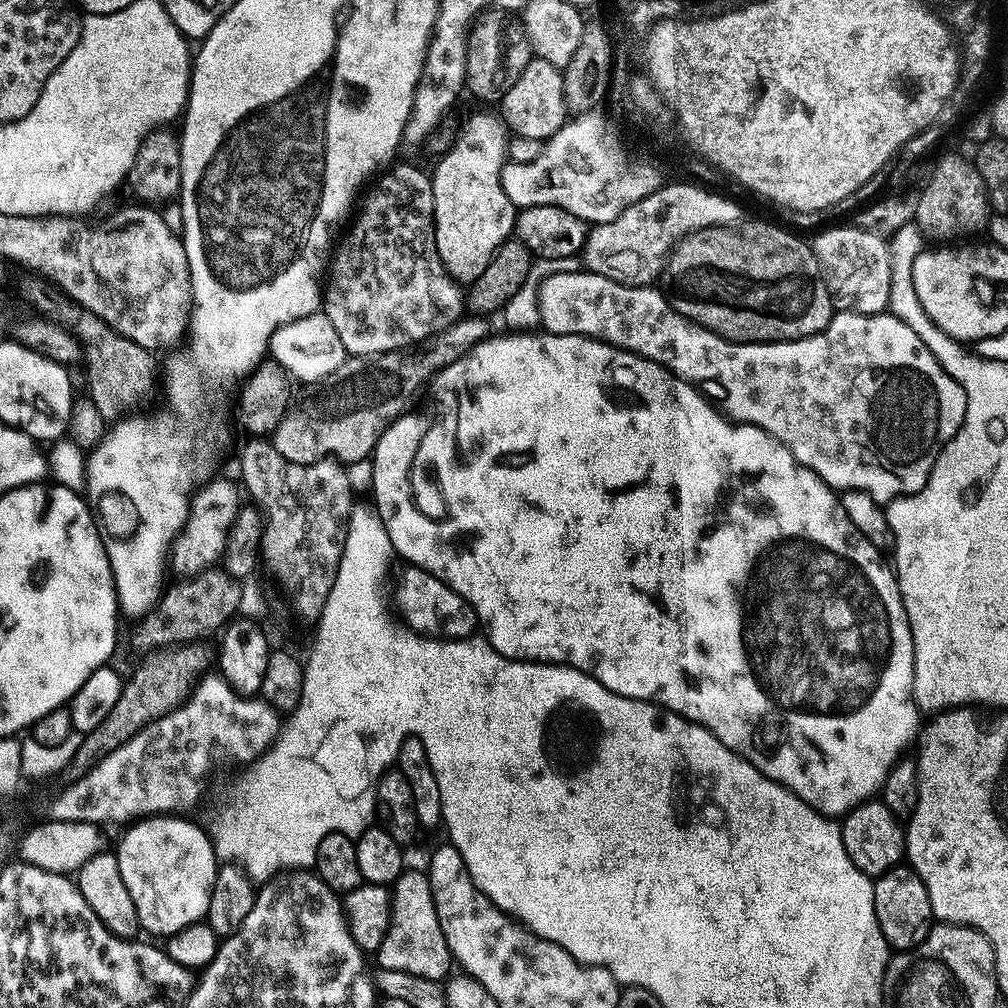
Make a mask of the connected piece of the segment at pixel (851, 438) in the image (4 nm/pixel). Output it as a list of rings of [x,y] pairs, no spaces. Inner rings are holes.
[[[577,270],[575,272],[557,272],[549,274],[540,281],[536,293],[536,310],[538,320],[541,320],[543,331],[553,332],[554,334],[570,334],[571,336],[589,336],[592,340],[600,340],[603,344],[612,344],[615,348],[623,348],[625,352],[635,352],[636,355],[658,362],[662,367],[668,368],[676,376],[681,376],[683,380],[697,386],[712,383],[720,387],[720,392],[724,395],[723,411],[737,424],[753,424],[762,430],[769,432],[776,440],[782,441],[814,474],[821,476],[828,483],[828,487],[833,490],[862,490],[868,492],[870,498],[874,498],[878,503],[887,505],[888,501],[899,496],[909,496],[922,486],[930,478],[930,470],[938,458],[938,454],[958,434],[958,430],[964,424],[966,414],[966,394],[950,374],[946,374],[939,362],[930,354],[926,342],[906,326],[898,317],[889,314],[887,311],[878,313],[877,316],[867,316],[866,314],[854,314],[853,312],[836,312],[831,322],[813,336],[807,336],[801,340],[785,340],[783,342],[769,342],[767,344],[736,344],[732,340],[723,340],[718,334],[706,330],[702,326],[692,323],[682,314],[678,314],[670,306],[670,302],[665,298],[663,291],[656,286],[641,286],[632,288],[629,284],[619,284],[602,274],[594,274],[587,270]]]

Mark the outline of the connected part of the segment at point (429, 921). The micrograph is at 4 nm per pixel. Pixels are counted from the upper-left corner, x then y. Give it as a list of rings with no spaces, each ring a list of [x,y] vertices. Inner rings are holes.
[[[405,870],[400,873],[395,884],[391,885],[390,923],[384,931],[380,949],[374,953],[374,960],[377,960],[375,963],[379,967],[386,970],[405,971],[406,974],[418,975],[437,982],[443,981],[453,971],[452,951],[446,946],[430,882],[423,871]]]

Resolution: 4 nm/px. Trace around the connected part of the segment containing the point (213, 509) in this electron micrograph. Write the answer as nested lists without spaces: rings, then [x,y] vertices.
[[[211,479],[191,497],[188,510],[188,521],[180,529],[170,549],[170,568],[177,572],[177,577],[187,578],[215,565],[221,559],[224,543],[228,540],[228,532],[236,515],[242,507],[242,492],[228,480]]]

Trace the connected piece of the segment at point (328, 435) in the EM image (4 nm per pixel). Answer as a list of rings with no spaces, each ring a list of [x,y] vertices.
[[[464,314],[432,337],[427,345],[428,352],[416,352],[420,350],[383,352],[377,356],[366,356],[368,364],[360,364],[360,368],[352,364],[348,372],[334,370],[323,382],[317,383],[309,391],[313,391],[309,396],[304,396],[301,400],[293,399],[289,403],[287,411],[284,411],[276,428],[270,433],[271,444],[276,447],[278,454],[282,454],[282,458],[299,464],[313,464],[329,458],[338,460],[345,466],[356,464],[359,460],[367,461],[376,451],[380,433],[392,421],[409,411],[408,403],[411,402],[412,395],[419,390],[420,384],[427,385],[434,370],[458,362],[458,358],[467,356],[475,344],[481,344],[483,340],[493,335],[494,328],[488,325],[488,320],[489,317],[484,314]]]

